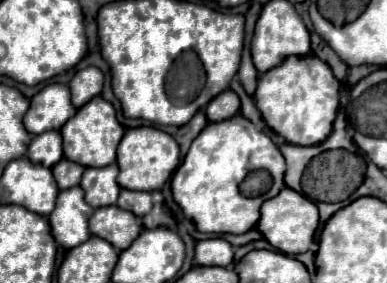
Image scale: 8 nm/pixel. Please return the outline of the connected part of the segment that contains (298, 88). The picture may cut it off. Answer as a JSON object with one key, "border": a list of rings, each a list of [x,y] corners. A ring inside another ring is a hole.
{"border":[[[316,55],[308,57],[288,57],[284,65],[278,65],[276,69],[270,69],[268,73],[260,75],[258,79],[258,89],[254,93],[254,101],[258,111],[262,113],[266,125],[274,129],[278,135],[282,135],[288,143],[294,145],[318,145],[322,143],[330,133],[332,133],[332,123],[336,119],[339,107],[339,92],[341,83],[336,81],[332,75],[332,69],[320,61]]]}

